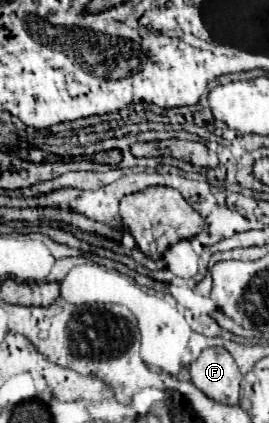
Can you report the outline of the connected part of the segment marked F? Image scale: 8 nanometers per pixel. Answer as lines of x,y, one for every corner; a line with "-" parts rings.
224,347
204,349
200,357
190,363
192,383
210,399
238,405
238,391
242,373
234,357

